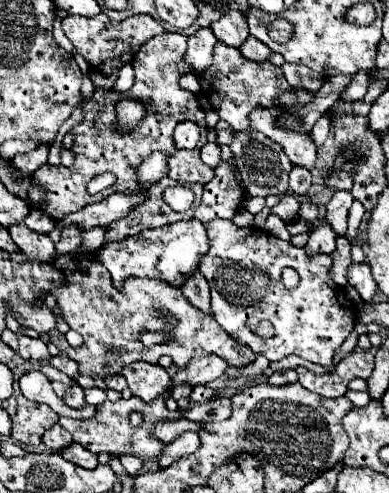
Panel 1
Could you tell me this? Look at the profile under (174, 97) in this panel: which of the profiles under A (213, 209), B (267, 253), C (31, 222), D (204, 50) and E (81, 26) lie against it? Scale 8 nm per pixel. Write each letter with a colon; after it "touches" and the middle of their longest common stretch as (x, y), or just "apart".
A: touches (211, 179)
B: apart
C: touches (46, 214)
D: touches (185, 55)
E: touches (146, 42)

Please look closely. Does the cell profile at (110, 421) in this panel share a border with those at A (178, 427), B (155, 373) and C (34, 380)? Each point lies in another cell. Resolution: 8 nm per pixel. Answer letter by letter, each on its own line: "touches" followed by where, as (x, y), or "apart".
A: touches (156, 422)
B: touches (147, 401)
C: touches (79, 418)

